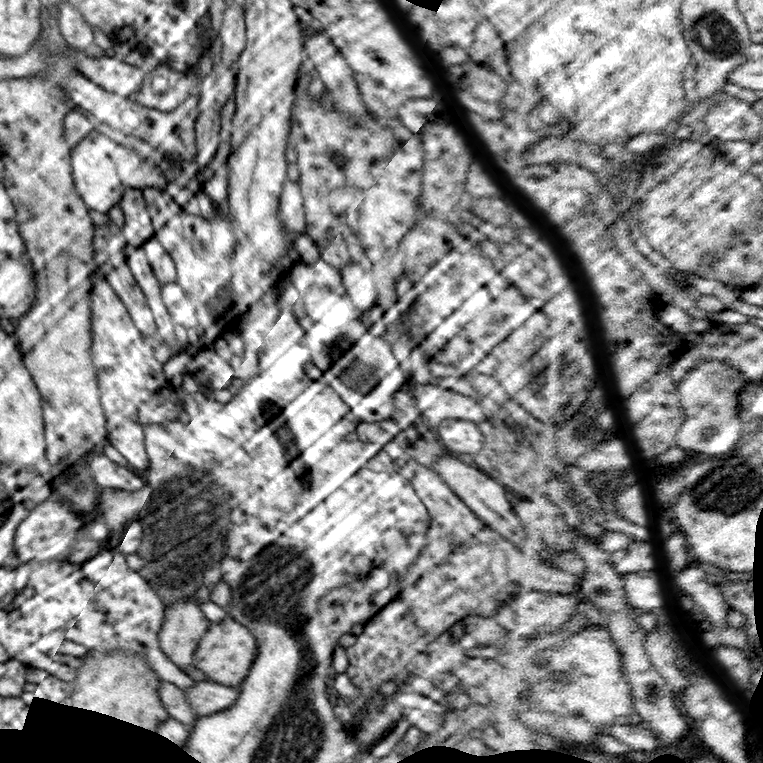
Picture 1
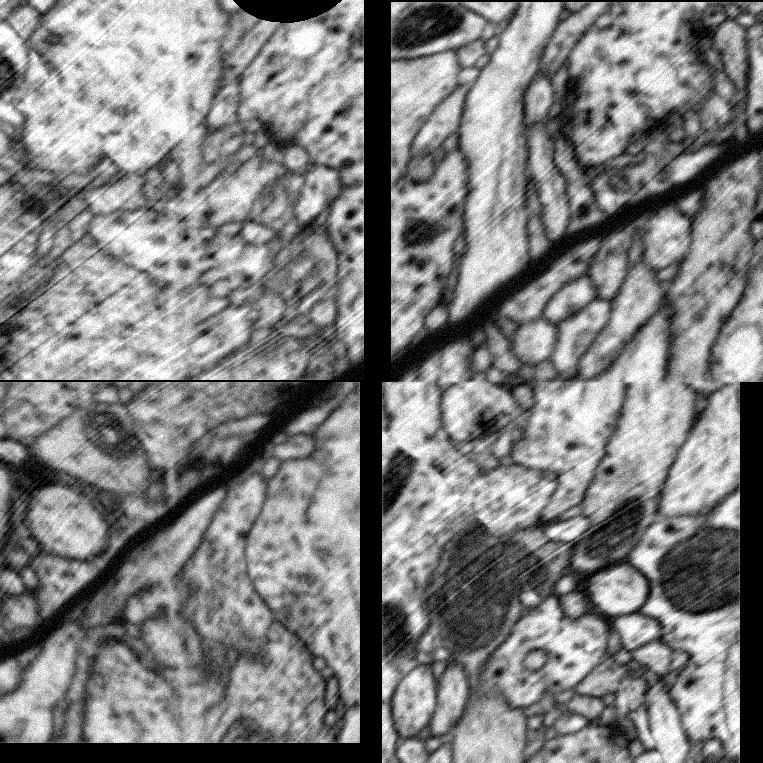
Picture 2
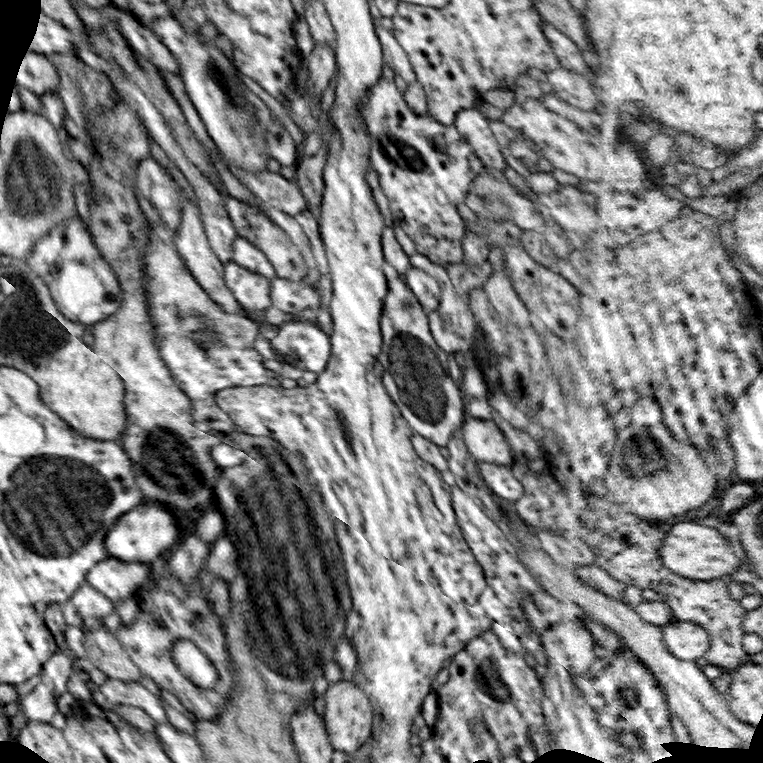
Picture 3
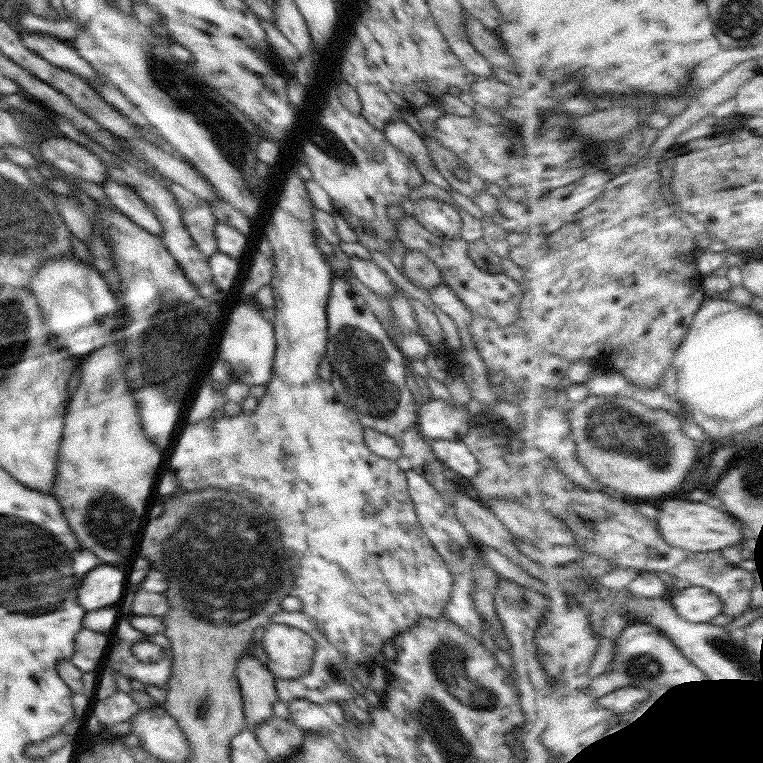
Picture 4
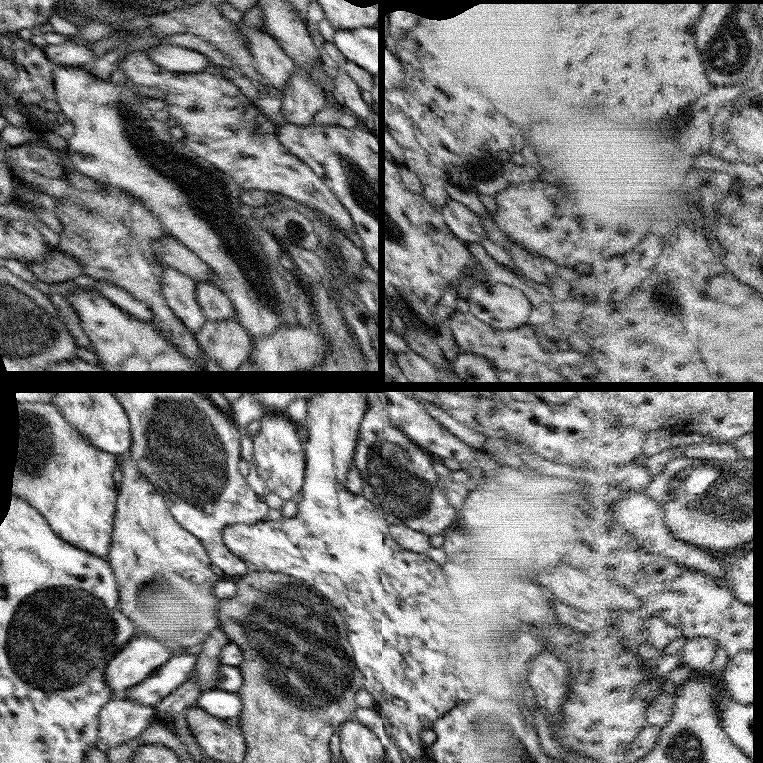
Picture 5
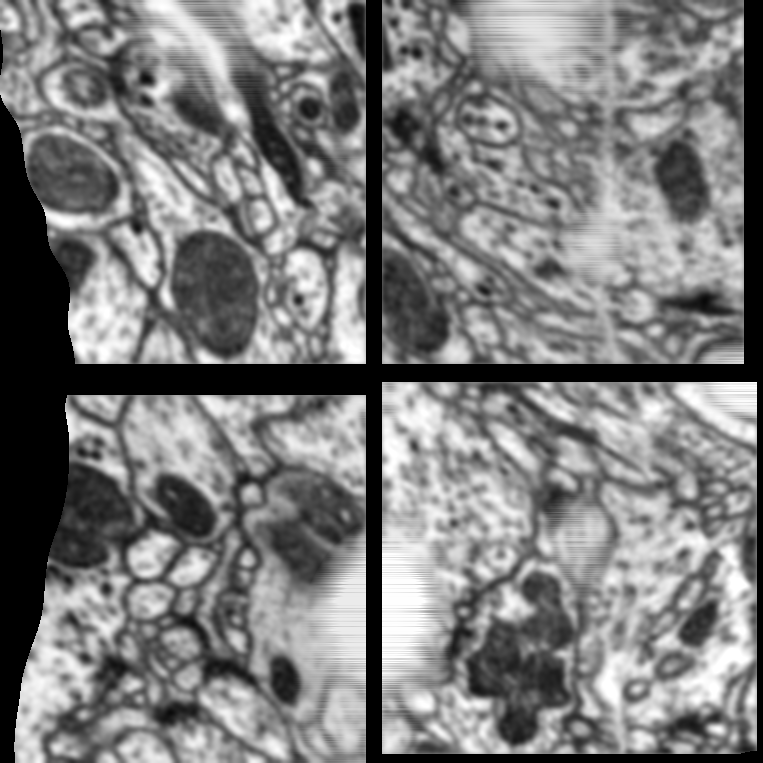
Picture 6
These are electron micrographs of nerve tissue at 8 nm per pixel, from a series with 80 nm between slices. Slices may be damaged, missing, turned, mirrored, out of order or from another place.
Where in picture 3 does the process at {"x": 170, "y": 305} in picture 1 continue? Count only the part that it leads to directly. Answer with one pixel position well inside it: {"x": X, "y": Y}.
{"x": 289, "y": 296}

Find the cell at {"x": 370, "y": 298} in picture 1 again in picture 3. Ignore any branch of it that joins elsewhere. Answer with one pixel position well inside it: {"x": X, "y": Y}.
{"x": 425, "y": 287}

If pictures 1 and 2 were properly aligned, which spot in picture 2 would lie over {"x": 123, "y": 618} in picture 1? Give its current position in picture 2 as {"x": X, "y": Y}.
{"x": 500, "y": 677}

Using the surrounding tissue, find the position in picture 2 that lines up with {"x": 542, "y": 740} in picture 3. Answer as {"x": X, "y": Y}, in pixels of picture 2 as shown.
{"x": 227, "y": 730}

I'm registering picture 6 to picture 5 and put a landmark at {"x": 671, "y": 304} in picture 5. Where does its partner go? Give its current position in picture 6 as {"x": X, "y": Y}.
{"x": 681, "y": 174}

